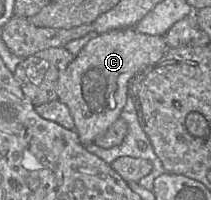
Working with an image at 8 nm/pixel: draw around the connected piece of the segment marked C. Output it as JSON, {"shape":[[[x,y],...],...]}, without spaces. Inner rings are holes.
{"shape":[[[127,27],[98,34],[75,55],[59,77],[57,99],[69,108],[74,119],[75,131],[83,145],[94,143],[97,137],[103,135],[120,118],[129,96],[130,83],[147,67],[160,61],[167,48],[165,36],[143,34],[135,27]]]}

